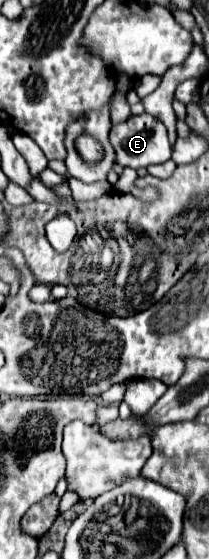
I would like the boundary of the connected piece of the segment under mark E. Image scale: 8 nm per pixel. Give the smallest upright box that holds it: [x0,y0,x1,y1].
[109,114,171,168]

